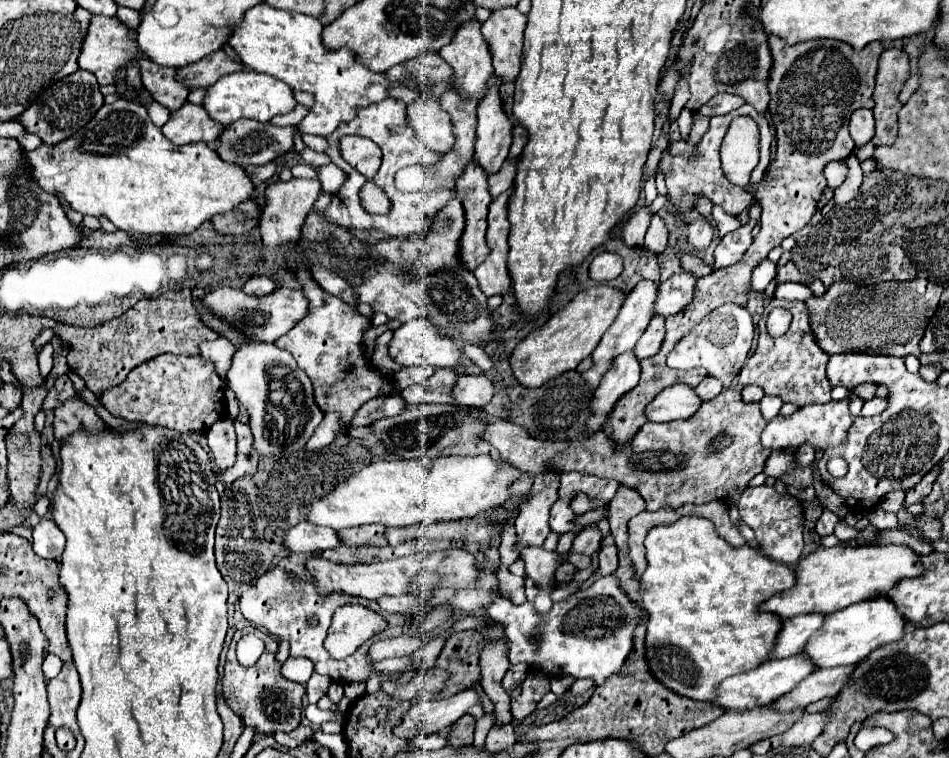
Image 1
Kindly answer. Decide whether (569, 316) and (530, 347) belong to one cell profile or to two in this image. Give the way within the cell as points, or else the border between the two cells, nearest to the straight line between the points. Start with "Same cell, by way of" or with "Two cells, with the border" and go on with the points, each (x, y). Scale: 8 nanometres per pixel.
Same cell, by way of (540, 340), (533, 347)

